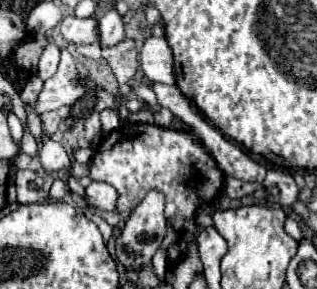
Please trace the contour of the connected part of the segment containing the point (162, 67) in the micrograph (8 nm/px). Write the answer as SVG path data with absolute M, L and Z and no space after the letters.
M141 24L139 28L145 32L145 42L139 52L139 64L143 74L151 82L163 82L163 84L175 84L173 76L173 52L165 38L155 38L147 34L147 26Z

